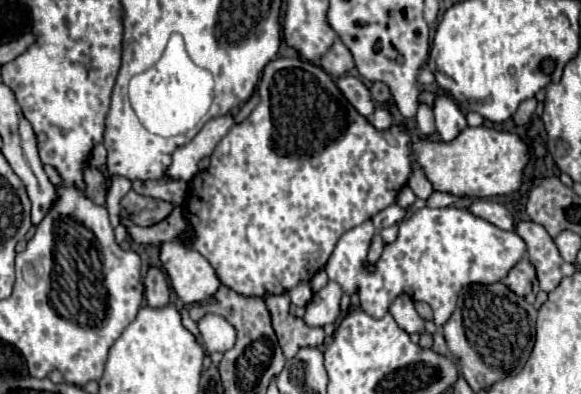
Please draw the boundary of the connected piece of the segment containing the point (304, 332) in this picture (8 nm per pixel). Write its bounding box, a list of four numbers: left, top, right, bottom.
[266,294,324,358]

